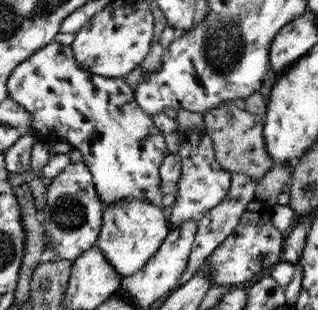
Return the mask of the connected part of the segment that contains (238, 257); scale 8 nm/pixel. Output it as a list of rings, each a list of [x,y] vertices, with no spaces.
[[[254,201],[250,203],[234,233],[203,261],[203,264],[207,264],[211,270],[212,285],[243,283],[243,281],[253,279],[263,269],[278,265],[281,261],[281,253],[283,253],[283,245],[281,245],[283,233],[271,223],[273,211],[275,209],[271,203],[267,205],[255,205]]]

